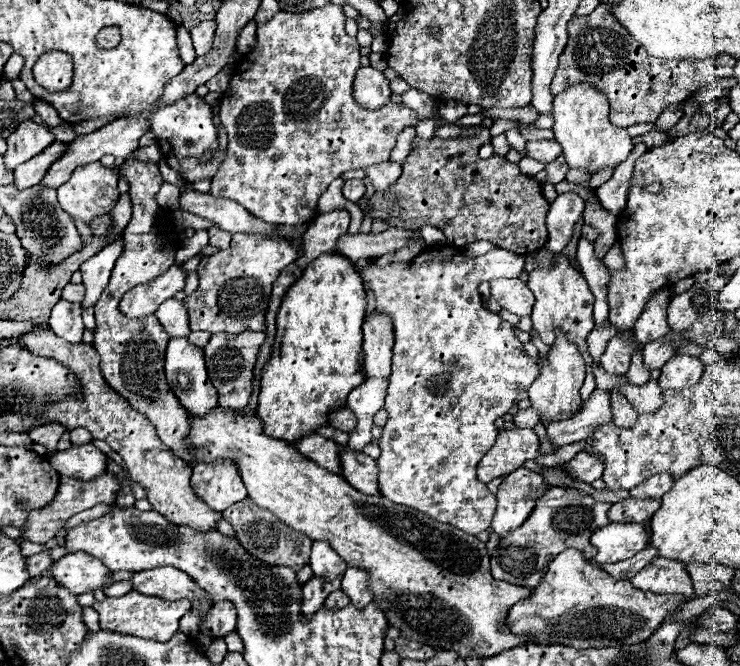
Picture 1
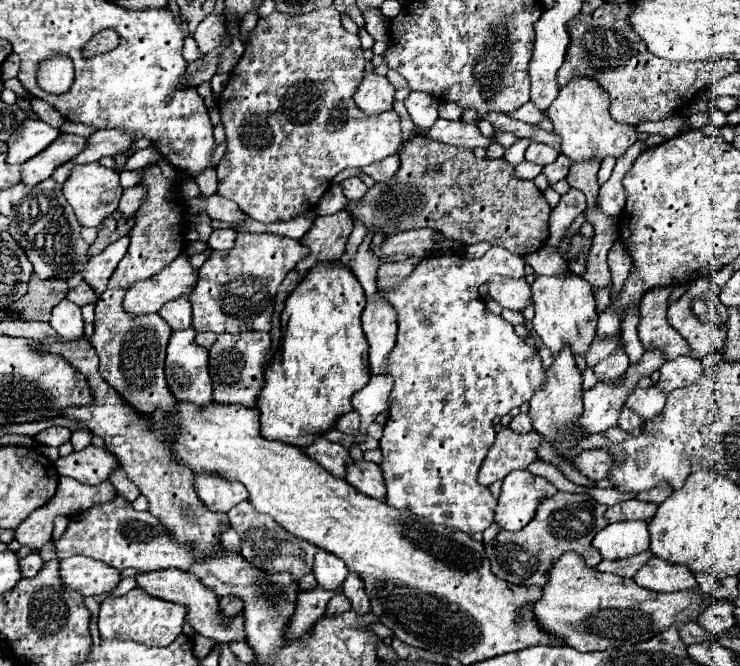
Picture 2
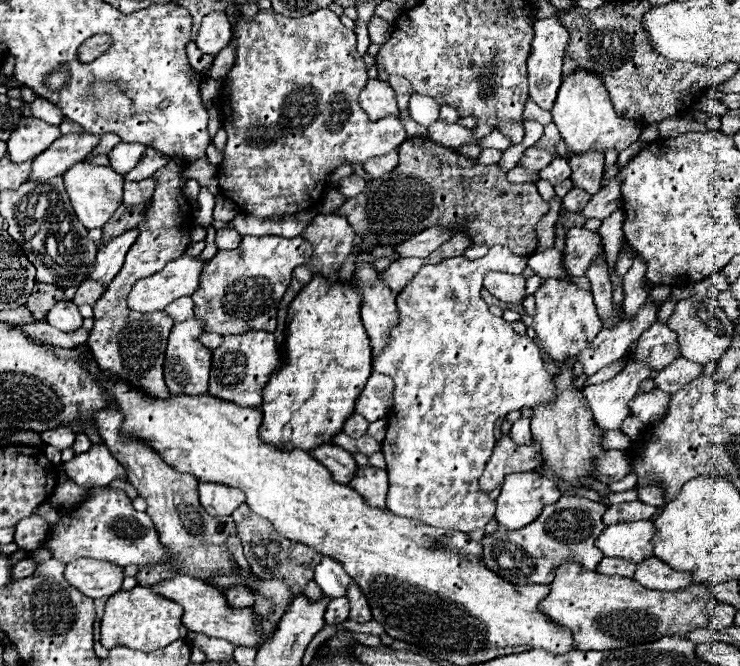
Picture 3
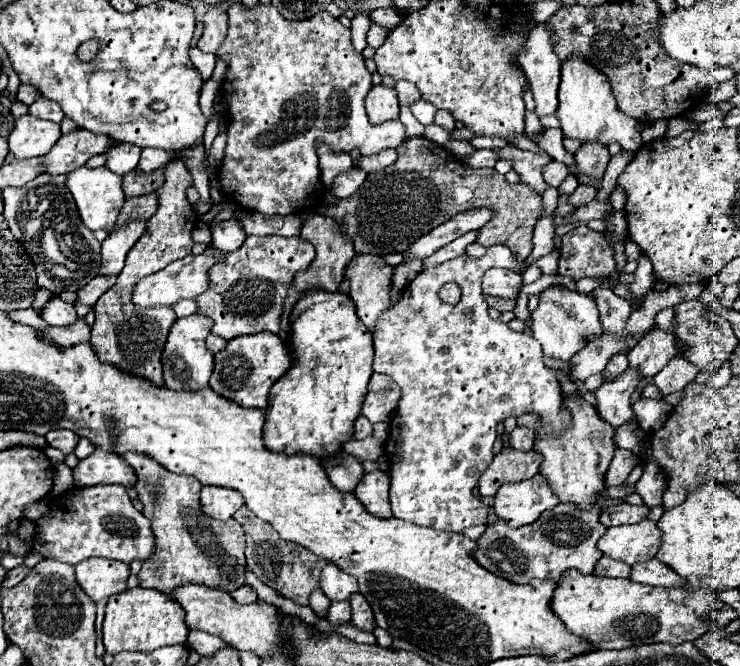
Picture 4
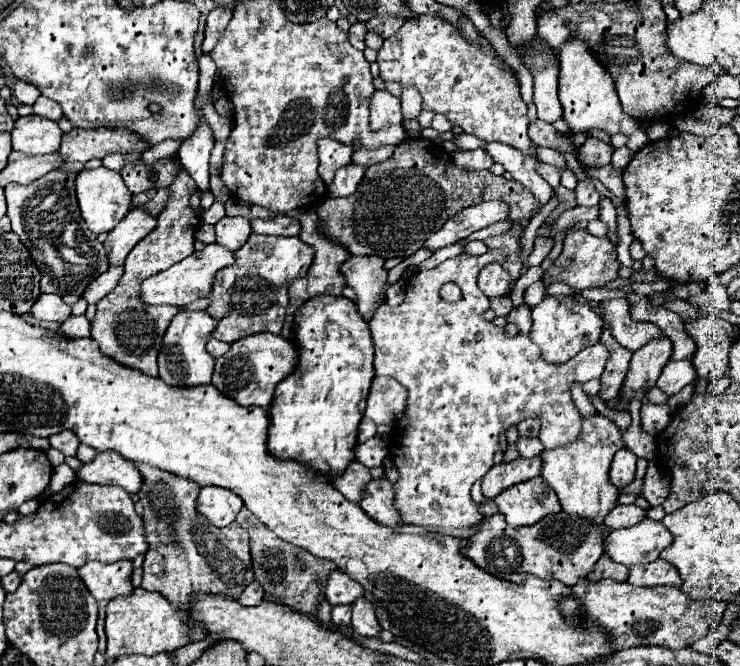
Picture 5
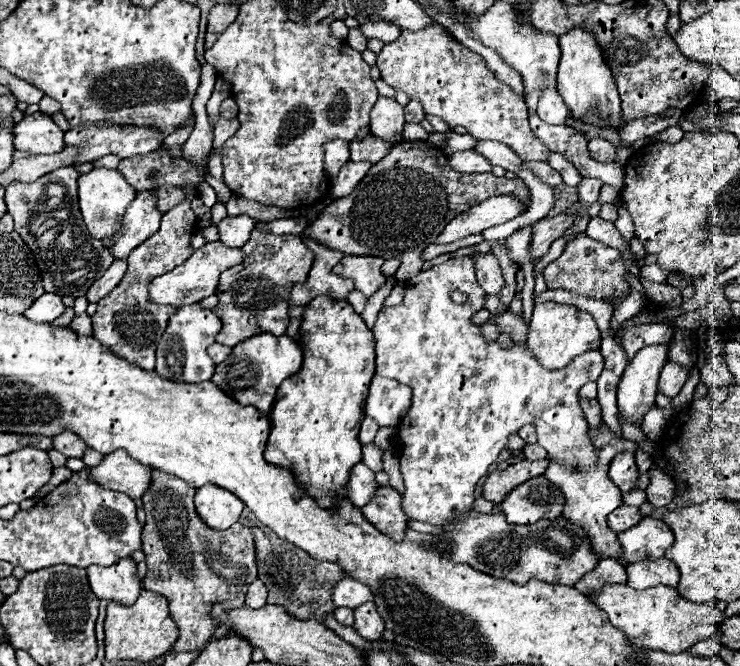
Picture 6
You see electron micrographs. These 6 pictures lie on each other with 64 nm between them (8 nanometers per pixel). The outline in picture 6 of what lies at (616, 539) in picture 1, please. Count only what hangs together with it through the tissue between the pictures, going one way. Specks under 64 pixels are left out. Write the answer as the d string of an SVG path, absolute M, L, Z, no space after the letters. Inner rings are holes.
M648 516L642 518L636 526L620 532L618 540L622 544L622 558L630 564L662 558L666 548L674 542L668 524L664 520Z

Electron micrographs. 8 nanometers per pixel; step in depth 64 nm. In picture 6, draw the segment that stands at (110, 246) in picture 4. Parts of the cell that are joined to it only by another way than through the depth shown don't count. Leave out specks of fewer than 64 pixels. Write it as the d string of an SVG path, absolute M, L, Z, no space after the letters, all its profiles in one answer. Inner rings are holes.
M156 188L138 192L134 202L126 210L118 234L112 236L114 258L126 258L138 244L142 244L154 232L158 232L162 212L156 208L154 192L156 192Z

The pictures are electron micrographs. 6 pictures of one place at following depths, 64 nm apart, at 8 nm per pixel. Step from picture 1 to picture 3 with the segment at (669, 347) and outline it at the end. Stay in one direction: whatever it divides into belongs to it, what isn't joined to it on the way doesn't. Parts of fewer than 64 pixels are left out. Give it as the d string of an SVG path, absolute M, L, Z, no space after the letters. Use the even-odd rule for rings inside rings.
M628 362L620 374L596 386L586 386L582 392L592 408L594 422L602 430L618 430L630 416L628 402L636 396L642 380L650 376L650 368L640 362Z

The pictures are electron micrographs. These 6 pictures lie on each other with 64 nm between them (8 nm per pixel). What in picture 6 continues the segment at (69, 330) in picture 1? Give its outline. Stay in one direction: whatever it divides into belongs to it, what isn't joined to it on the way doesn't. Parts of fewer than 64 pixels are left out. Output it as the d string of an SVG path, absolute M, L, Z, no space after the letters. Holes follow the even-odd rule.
M46 292L30 308L26 308L26 312L22 312L22 314L32 322L48 324L48 322L54 322L56 318L60 318L64 310L66 310L66 306L62 304L62 298L58 294Z

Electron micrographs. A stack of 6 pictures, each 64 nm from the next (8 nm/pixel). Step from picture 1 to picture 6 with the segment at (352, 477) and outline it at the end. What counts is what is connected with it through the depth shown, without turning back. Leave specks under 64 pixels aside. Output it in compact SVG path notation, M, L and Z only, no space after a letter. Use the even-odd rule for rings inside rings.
M380 486L374 500L362 506L362 514L372 522L382 534L390 536L396 542L402 542L408 528L408 518L402 512L402 498L394 488Z

